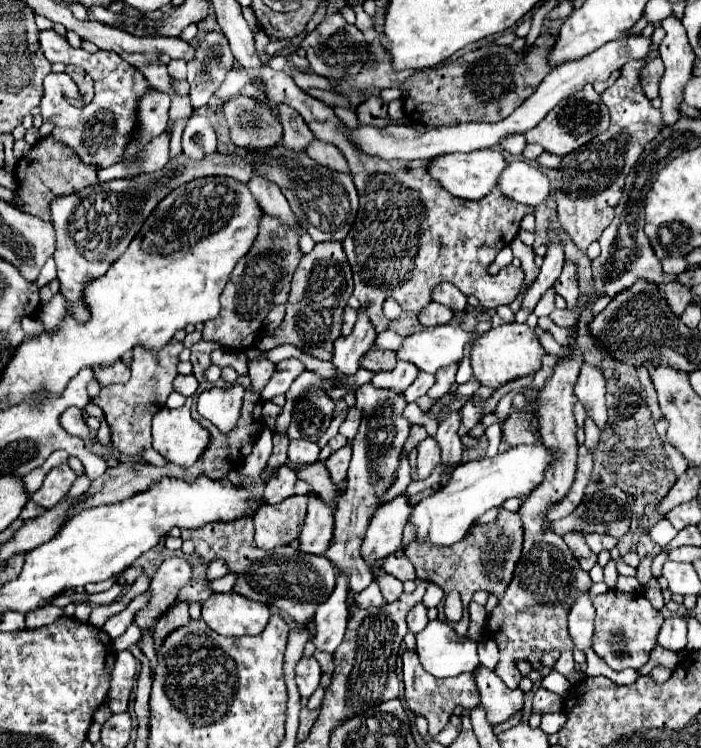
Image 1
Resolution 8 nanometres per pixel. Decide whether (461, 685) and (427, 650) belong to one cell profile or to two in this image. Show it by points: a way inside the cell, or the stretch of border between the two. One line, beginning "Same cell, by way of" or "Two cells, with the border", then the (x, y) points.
Two cells, with the border (415, 652), (424, 670), (436, 678), (444, 679), (456, 677), (460, 674), (473, 673)

